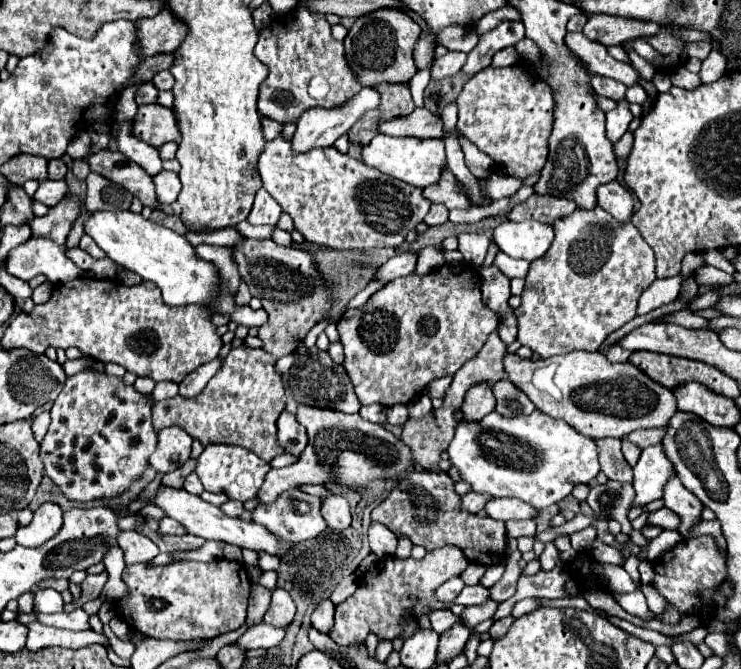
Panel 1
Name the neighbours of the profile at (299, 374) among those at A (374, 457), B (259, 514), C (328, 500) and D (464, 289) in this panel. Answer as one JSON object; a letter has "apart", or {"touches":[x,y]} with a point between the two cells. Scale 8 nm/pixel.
{"A":{"touches":[328,408]},"B":"apart","C":"apart","D":{"touches":[352,384]}}

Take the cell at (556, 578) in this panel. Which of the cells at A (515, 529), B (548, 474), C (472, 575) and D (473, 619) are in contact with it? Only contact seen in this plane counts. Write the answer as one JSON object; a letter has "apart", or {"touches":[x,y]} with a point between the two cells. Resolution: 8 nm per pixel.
{"A":"apart","B":"apart","C":"apart","D":{"touches":[495,611]}}

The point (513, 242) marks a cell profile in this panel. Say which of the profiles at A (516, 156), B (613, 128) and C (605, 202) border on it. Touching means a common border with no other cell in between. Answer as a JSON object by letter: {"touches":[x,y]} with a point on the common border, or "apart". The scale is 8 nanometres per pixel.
{"A":"apart","B":"apart","C":"apart"}

